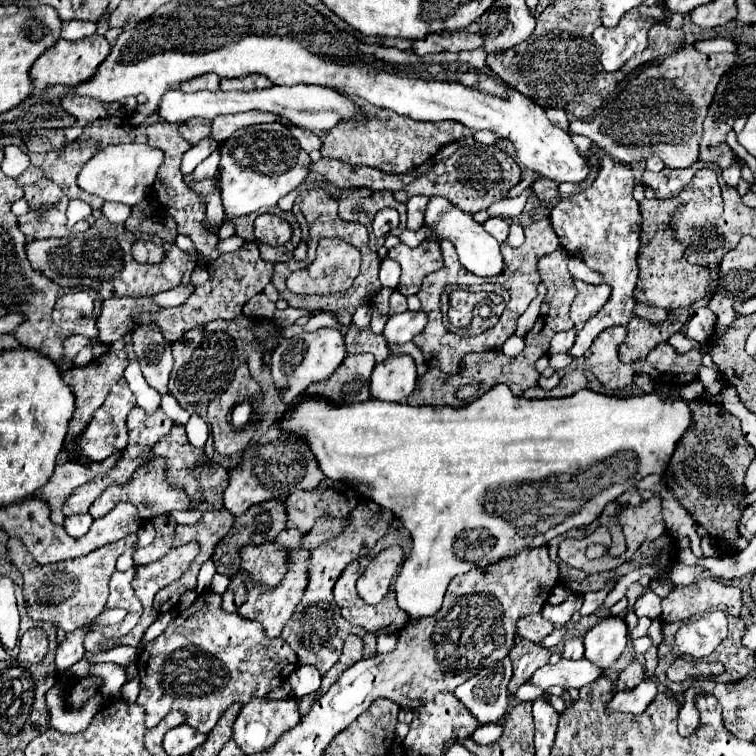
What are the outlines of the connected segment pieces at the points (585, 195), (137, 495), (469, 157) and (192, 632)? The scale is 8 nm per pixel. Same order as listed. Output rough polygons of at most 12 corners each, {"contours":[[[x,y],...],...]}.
{"contours":[[[597,154],[591,188],[551,224],[569,256],[611,286],[579,330],[579,358],[635,308],[641,212],[633,172]],[[165,458],[139,468],[127,486],[109,486],[89,508],[105,516],[121,500],[149,520],[187,510],[191,498],[171,486]],[[473,144],[395,198],[447,198],[477,214],[521,180],[499,146]],[[205,590],[141,648],[137,702],[207,734],[297,666]]]}

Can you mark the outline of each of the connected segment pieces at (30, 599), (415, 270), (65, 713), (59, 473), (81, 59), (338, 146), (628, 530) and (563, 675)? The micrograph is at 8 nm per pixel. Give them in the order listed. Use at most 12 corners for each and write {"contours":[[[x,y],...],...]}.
{"contours":[[[137,534],[83,558],[37,564],[7,542],[27,614],[73,632],[105,608],[117,558]],[[435,240],[417,248],[397,244],[389,258],[403,268],[397,290],[415,294],[423,278],[443,266]],[[57,688],[47,692],[49,728],[77,732],[105,702],[93,696],[81,710],[65,710]],[[109,460],[63,462],[33,496],[51,508],[51,520],[63,524],[61,504],[83,482],[105,474]],[[99,34],[61,38],[33,66],[35,90],[83,84],[109,56]],[[351,100],[321,156],[405,174],[469,136],[457,122],[417,122]],[[657,496],[615,516],[629,558],[667,530]],[[561,658],[539,668],[529,682],[579,690],[603,670],[585,658]]]}

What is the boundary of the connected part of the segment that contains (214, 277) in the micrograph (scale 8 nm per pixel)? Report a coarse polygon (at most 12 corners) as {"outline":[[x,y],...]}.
{"outline":[[257,242],[209,262],[185,304],[139,316],[173,344],[199,324],[233,320],[271,282]]}

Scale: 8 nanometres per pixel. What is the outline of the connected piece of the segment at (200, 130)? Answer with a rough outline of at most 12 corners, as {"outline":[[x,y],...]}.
{"outline":[[197,118],[181,124],[179,134],[197,144],[207,136],[207,120]]}

